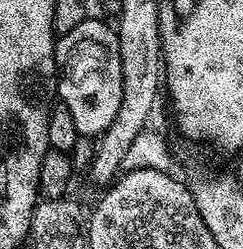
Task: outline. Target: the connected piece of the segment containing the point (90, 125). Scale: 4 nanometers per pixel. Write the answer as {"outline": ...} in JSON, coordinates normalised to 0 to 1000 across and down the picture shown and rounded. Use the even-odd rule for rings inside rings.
{"outline":[[[374,76],[259,129],[230,161],[226,253],[235,285],[235,386],[288,446],[309,514],[337,550],[403,550],[469,486],[502,406],[502,277],[481,120],[432,80]]]}

